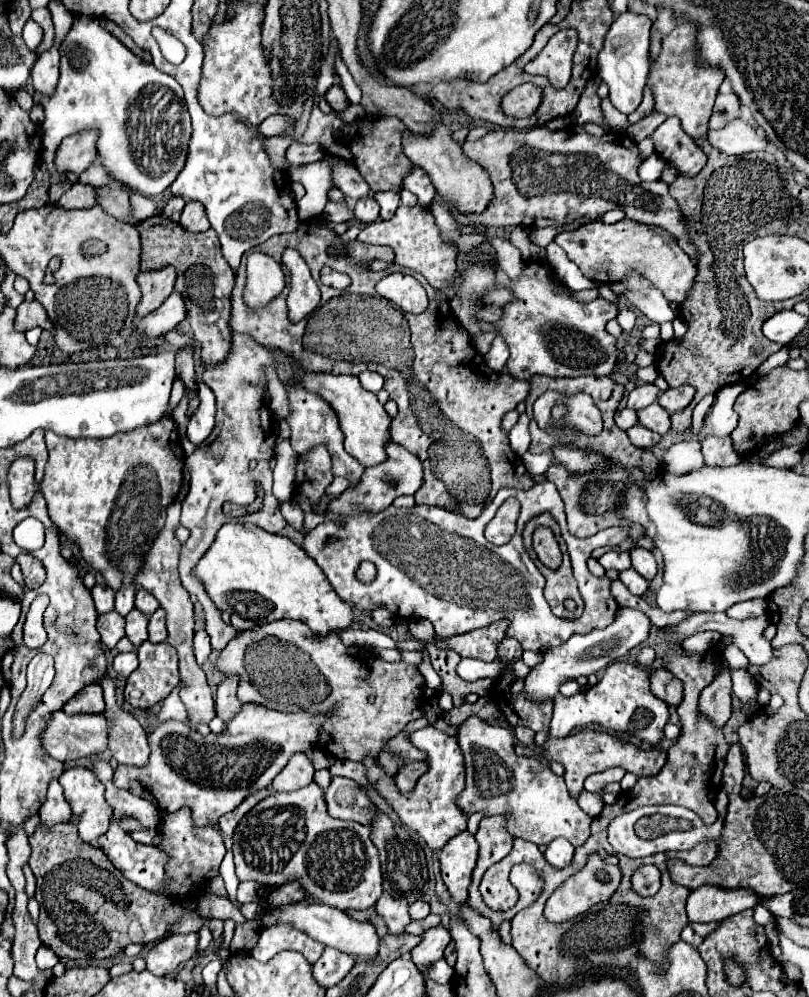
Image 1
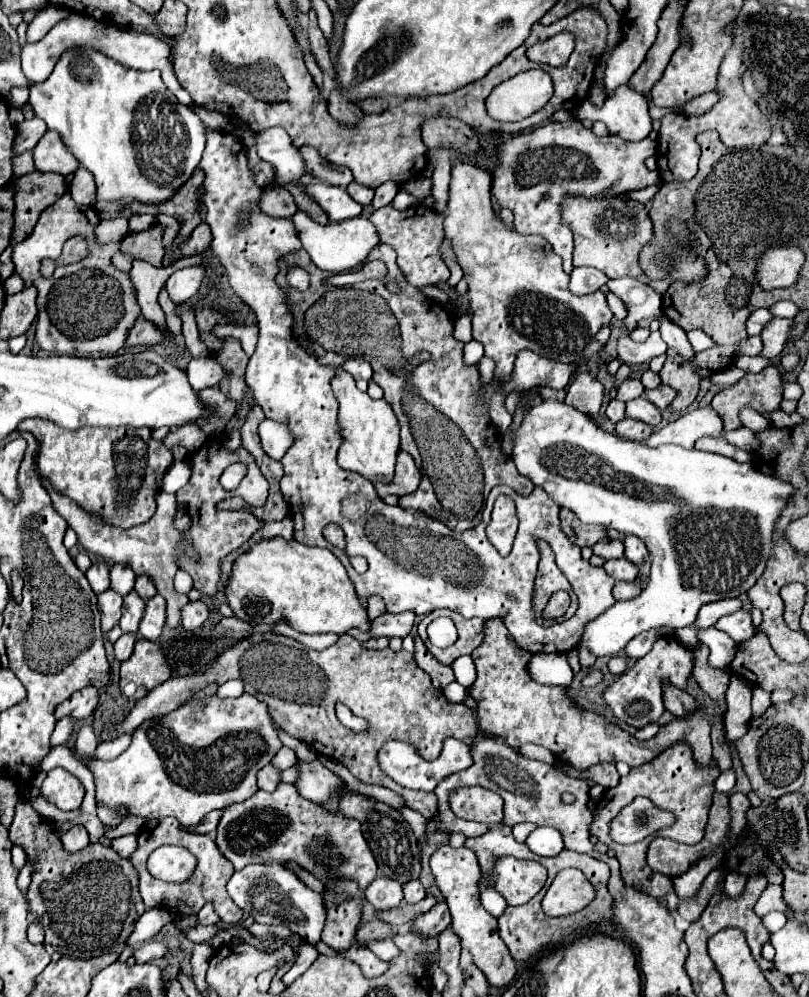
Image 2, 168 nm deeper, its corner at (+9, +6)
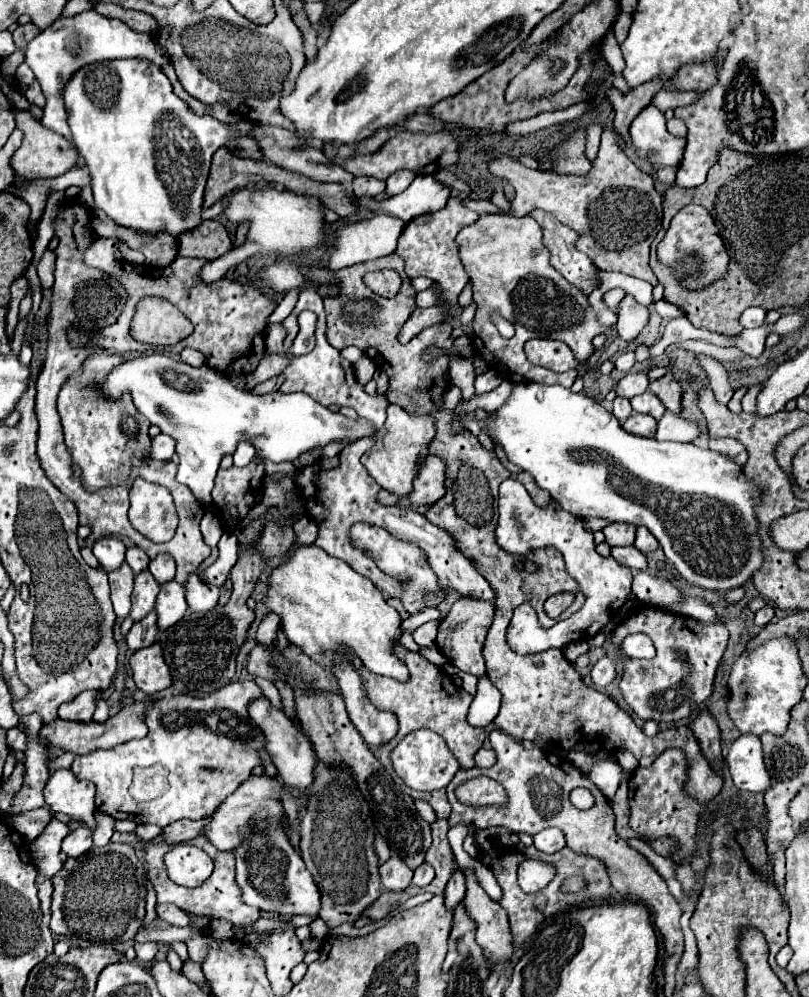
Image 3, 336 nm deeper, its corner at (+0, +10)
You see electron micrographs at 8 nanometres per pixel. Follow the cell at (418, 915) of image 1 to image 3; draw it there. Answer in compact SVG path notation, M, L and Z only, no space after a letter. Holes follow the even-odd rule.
M423 864L423 866L419 866L417 870L415 870L415 876L413 876L413 886L417 886L417 888L425 888L425 886L429 886L431 884L431 880L433 880L433 866L431 864Z

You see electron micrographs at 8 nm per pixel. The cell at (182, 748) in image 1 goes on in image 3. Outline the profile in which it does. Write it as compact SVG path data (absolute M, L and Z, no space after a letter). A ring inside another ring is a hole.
M253 680L231 682L203 698L185 694L163 696L145 714L145 724L149 726L145 738L129 740L111 750L95 750L87 756L77 756L71 766L71 772L79 780L89 780L97 786L97 810L117 820L131 818L137 824L149 822L157 824L159 828L165 828L181 818L201 820L205 816L211 816L215 808L221 806L223 798L233 794L239 784L251 778L253 768L261 764L259 750L265 748L265 738L259 726L255 726L255 722L251 722L247 714L247 706L261 696L263 692Z

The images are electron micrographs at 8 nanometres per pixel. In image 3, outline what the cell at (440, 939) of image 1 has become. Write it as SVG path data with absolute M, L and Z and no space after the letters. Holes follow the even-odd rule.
M457 870L451 880L447 882L447 888L445 888L445 906L449 910L455 910L459 906L459 902L463 900L465 896L465 878L463 874Z

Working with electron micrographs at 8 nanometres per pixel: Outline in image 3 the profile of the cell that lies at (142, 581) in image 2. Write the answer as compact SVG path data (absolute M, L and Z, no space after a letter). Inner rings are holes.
M159 554L155 560L149 562L149 572L159 584L171 582L175 576L175 560L169 554Z

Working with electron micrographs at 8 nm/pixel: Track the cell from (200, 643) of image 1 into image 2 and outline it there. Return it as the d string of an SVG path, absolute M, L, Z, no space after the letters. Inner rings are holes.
M196 600L196 602L188 602L182 608L182 626L186 630L196 630L198 626L204 624L204 620L208 618L210 610L208 604L204 600Z

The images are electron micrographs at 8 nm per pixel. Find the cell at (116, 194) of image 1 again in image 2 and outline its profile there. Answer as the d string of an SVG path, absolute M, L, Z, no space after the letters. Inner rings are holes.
M78 168L74 172L74 180L70 186L70 194L74 198L74 202L82 204L82 206L92 206L96 202L96 186L94 186L94 178L86 168Z

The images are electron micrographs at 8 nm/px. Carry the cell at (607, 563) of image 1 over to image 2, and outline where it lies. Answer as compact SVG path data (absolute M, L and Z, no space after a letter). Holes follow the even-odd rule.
M604 538L600 542L596 542L592 546L594 554L596 556L602 556L602 558L622 558L624 556L624 544L622 540L610 540L610 538Z

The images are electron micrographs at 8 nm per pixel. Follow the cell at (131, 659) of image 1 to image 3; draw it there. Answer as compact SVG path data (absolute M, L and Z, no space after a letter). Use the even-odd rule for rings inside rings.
M149 612L141 622L135 622L133 628L127 632L127 646L129 650L139 650L145 646L151 646L155 642L157 634L157 616L155 612Z

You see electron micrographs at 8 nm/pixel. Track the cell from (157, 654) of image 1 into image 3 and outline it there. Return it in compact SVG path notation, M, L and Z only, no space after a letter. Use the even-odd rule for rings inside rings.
M157 642L137 650L129 658L129 664L137 688L145 694L155 694L171 686L171 672L163 660L163 650Z

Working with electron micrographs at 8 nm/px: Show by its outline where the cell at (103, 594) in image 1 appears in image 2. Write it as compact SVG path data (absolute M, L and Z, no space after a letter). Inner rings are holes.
M104 560L102 562L94 562L86 570L86 578L92 584L92 588L96 590L96 594L100 594L102 590L110 588L110 566Z

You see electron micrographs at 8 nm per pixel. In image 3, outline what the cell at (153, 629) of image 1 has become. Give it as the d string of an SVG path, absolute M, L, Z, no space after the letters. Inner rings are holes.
M175 580L161 586L161 592L159 592L157 604L155 604L157 628L167 630L169 626L173 626L175 622L179 622L183 618L185 610L187 610L185 588L181 584L177 584Z

